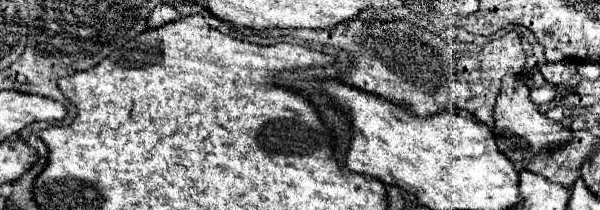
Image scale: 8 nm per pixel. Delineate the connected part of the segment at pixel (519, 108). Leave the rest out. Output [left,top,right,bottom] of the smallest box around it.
[493,75,573,163]

